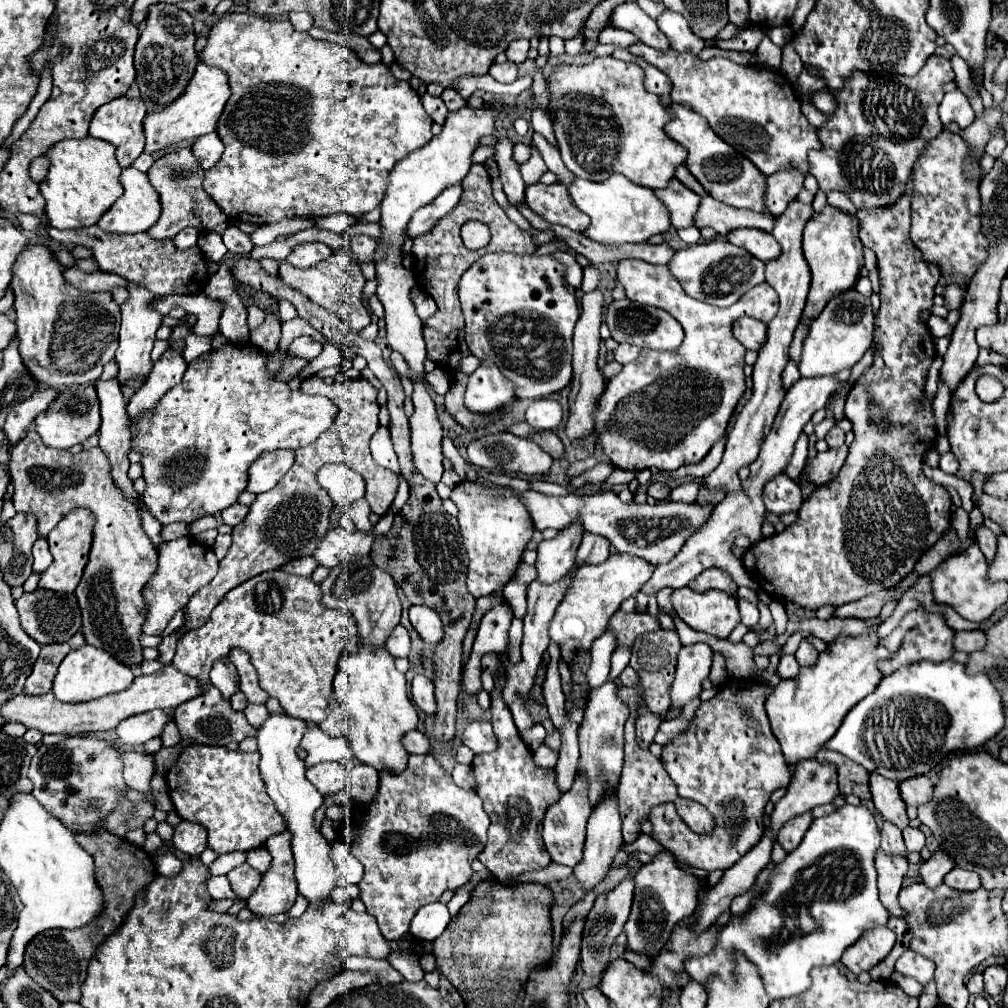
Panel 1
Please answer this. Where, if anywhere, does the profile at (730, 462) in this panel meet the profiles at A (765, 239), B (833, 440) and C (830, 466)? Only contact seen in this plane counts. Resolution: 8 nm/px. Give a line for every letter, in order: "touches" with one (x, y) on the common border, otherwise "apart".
A: touches (778, 246)
B: apart
C: apart

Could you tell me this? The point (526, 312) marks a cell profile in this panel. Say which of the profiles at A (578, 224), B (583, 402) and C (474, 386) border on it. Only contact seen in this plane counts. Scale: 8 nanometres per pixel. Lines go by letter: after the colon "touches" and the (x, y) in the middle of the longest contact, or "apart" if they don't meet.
A: apart
B: touches (572, 344)
C: touches (502, 373)

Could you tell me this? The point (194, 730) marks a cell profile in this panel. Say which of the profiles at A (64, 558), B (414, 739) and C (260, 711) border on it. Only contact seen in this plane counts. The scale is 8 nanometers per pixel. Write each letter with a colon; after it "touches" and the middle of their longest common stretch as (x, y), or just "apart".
A: apart
B: apart
C: touches (248, 721)

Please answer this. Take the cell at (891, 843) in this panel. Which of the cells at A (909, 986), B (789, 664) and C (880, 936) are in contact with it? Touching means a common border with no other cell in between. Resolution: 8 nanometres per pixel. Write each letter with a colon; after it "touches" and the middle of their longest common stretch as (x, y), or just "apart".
A: apart
B: apart
C: apart

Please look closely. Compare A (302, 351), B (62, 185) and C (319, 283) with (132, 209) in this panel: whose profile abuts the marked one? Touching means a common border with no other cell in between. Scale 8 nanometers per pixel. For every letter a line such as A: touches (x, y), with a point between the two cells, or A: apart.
A: apart
B: touches (115, 199)
C: apart

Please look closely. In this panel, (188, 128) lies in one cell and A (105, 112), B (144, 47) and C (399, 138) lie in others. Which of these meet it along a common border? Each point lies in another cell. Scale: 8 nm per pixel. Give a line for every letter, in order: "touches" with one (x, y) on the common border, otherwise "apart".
A: touches (143, 131)
B: touches (184, 88)
C: touches (227, 84)

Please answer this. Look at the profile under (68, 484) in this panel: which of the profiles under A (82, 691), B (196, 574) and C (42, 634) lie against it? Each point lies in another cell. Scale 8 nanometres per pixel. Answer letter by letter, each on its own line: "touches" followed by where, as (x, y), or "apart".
A: touches (111, 655)
B: touches (144, 586)
C: touches (79, 610)

